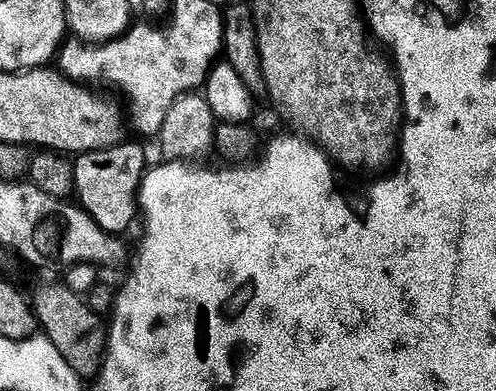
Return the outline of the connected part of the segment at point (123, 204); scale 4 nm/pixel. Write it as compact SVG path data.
M126 140L106 147L77 153L73 159L73 193L79 207L97 222L97 224L114 235L125 233L125 229L135 221L137 215L137 192L139 182L148 166L143 148Z

